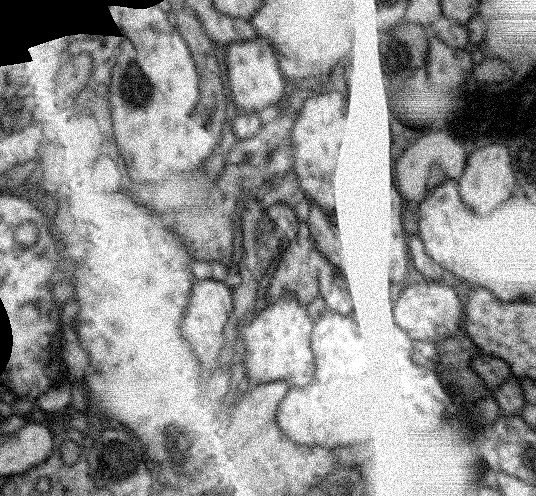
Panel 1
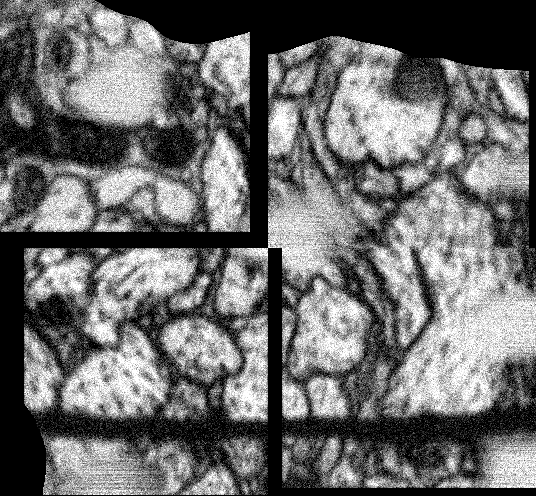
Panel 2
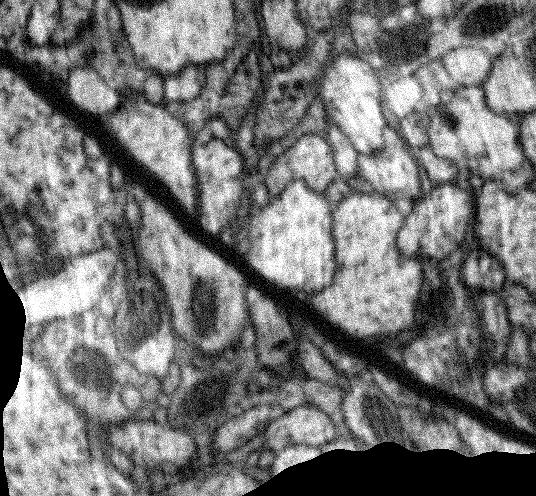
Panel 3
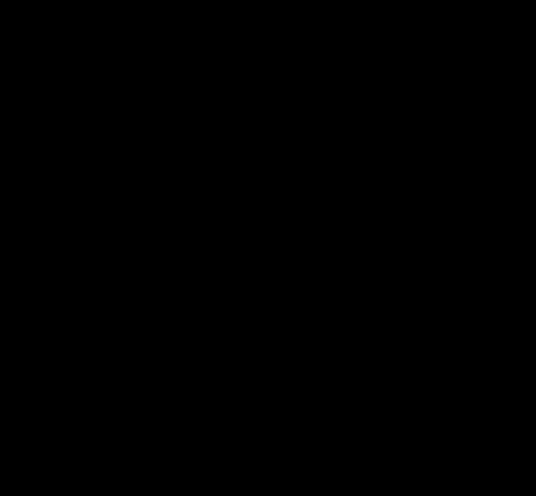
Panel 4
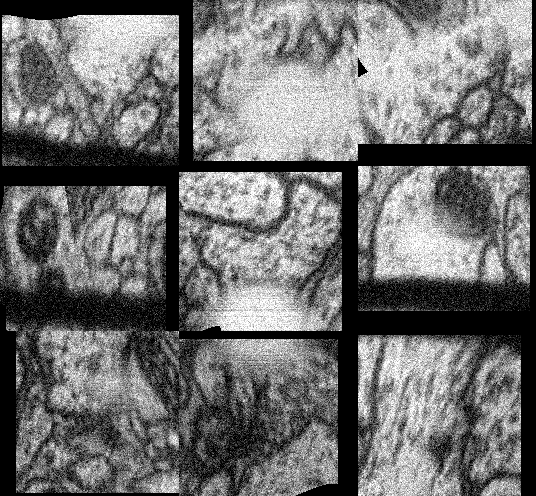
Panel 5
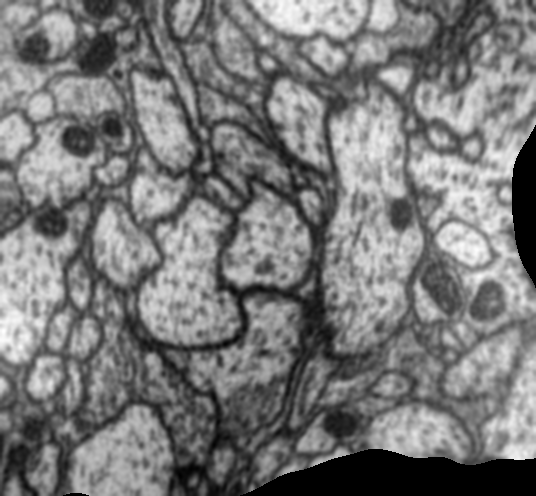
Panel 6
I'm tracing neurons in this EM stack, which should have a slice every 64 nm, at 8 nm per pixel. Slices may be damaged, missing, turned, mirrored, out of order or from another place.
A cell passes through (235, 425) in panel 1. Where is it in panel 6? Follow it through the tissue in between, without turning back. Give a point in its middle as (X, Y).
(248, 375)

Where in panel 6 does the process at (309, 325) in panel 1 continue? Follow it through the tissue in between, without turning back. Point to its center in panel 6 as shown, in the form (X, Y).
(274, 246)

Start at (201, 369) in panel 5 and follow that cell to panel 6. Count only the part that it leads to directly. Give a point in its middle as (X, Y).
(49, 372)

